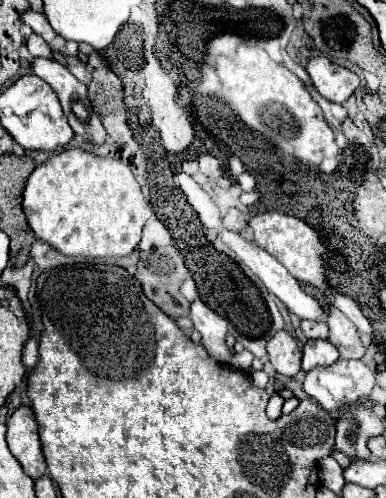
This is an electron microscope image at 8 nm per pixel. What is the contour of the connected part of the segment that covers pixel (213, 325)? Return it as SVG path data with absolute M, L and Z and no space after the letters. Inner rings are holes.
M194 300L190 304L190 320L194 328L202 334L202 344L208 350L208 354L220 364L228 364L232 358L232 352L224 342L228 322L220 318L216 312L212 312L202 300Z

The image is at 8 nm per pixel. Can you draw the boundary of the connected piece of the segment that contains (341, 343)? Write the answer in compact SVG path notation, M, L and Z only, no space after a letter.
M330 306L330 314L328 314L328 340L338 348L340 358L354 358L360 360L364 356L364 348L362 342L358 338L356 326L336 308Z

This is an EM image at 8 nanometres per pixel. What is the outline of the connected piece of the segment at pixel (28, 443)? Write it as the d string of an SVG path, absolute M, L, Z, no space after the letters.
M30 406L16 408L10 414L6 426L8 426L8 446L16 456L16 460L22 464L24 472L28 472L32 480L44 476L46 460L42 454L38 424L32 408Z

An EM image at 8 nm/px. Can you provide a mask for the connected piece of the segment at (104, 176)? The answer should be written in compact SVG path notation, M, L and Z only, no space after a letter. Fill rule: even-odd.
M68 148L36 166L24 186L24 214L36 238L68 256L128 256L142 238L142 228L152 216L132 170L110 158L80 148Z

